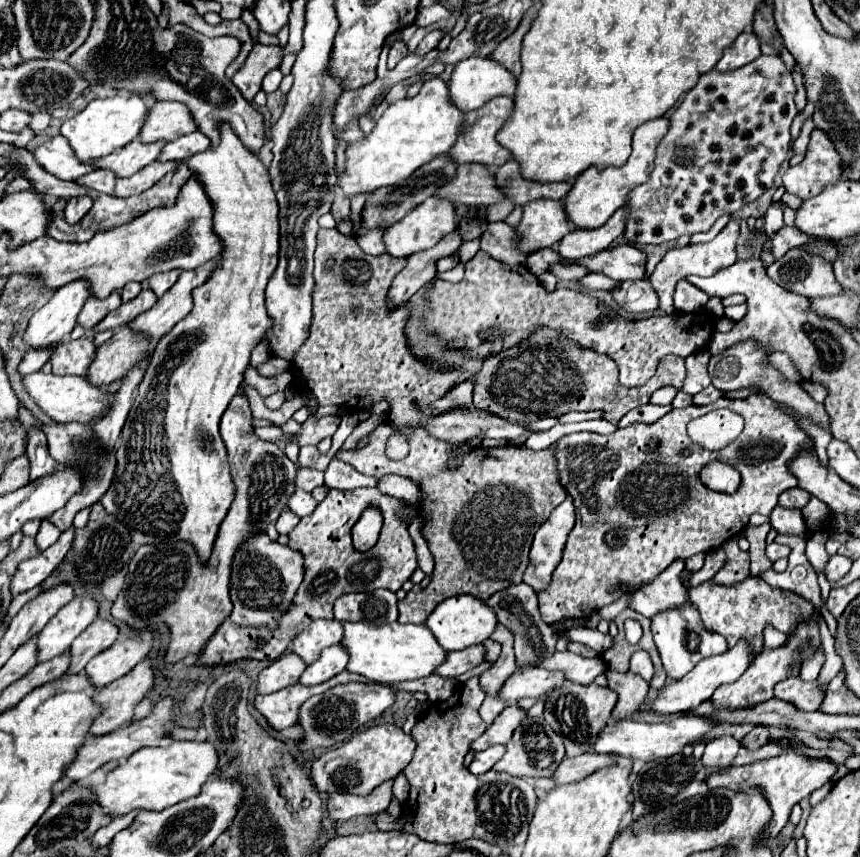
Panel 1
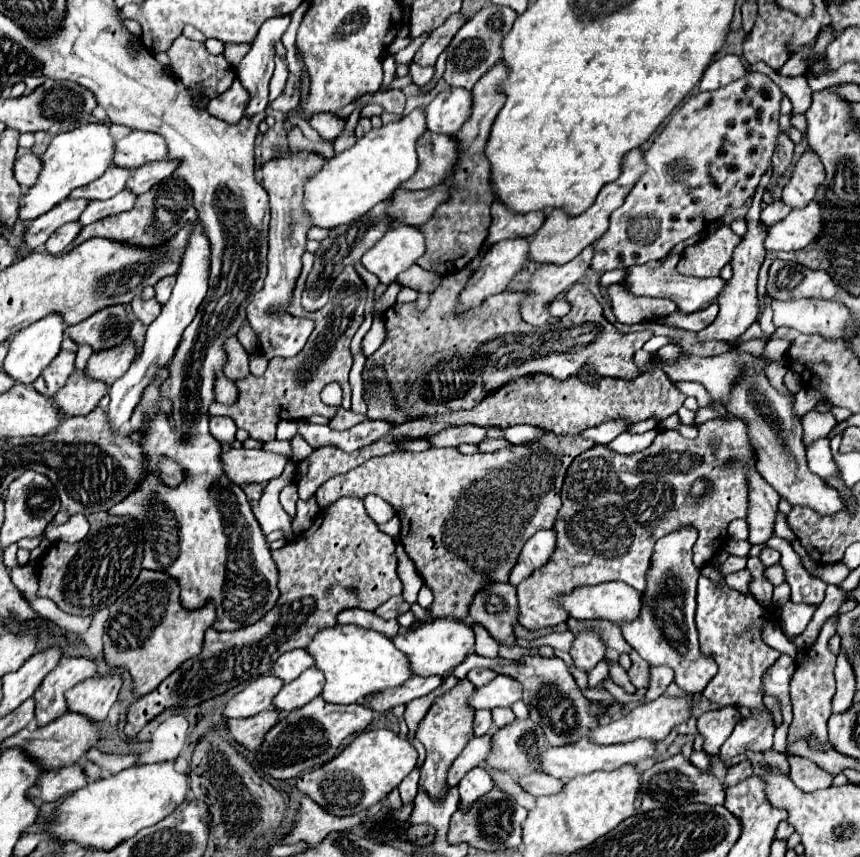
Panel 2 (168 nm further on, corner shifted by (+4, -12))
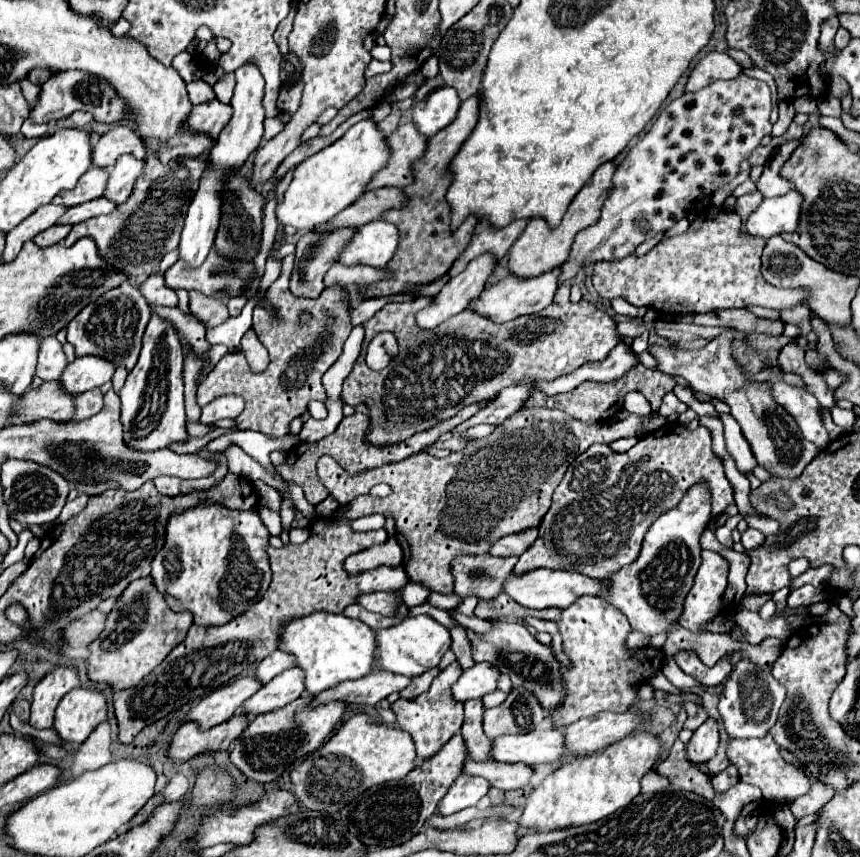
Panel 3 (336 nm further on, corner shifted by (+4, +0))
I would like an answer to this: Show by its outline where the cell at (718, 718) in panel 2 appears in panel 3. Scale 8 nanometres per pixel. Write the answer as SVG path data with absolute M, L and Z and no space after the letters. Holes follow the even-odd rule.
M707 718L693 734L691 742L687 744L687 758L695 764L707 762L715 756L719 748L719 724L713 718Z

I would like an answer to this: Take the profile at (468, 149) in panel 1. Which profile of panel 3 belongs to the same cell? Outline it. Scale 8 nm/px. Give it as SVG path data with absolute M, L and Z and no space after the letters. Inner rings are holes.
M403 124L389 136L389 144L393 150L391 164L375 174L375 180L371 180L371 188L367 190L381 186L405 188L415 180L413 164L423 158L423 152L427 150L427 138L419 134L415 124Z

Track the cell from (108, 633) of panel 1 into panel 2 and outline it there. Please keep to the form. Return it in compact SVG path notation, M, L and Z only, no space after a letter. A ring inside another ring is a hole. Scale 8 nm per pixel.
M63 658L33 694L37 726L47 726L51 720L63 716L63 712L67 712L65 692L75 684L91 678L95 670L97 664L87 658Z

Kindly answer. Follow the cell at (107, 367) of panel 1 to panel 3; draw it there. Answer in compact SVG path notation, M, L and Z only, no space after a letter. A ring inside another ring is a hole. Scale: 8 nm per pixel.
M43 382L39 388L31 388L23 394L23 404L19 404L19 414L17 420L21 422L35 422L41 418L49 418L49 420L71 420L75 414L75 396L67 394L63 390L63 386L57 382Z

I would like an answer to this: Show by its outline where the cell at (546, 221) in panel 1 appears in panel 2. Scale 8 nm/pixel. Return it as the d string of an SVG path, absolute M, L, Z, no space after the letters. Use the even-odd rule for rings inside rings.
M515 238L515 240L503 240L495 246L491 246L485 256L481 258L477 270L473 272L473 276L469 278L469 282L465 284L461 296L459 296L459 304L455 306L455 314L461 314L465 310L471 310L475 306L479 306L487 296L491 294L499 294L507 288L509 280L523 270L523 264L527 264L527 250L529 250L529 240L527 238Z

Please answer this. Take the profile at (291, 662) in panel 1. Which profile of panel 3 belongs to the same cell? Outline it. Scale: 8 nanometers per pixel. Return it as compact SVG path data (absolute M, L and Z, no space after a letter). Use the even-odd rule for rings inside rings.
M255 676L237 678L207 694L195 708L191 708L191 712L183 720L185 722L195 720L201 728L211 728L215 724L221 724L231 716L239 714L245 700L249 700L261 686L263 684Z

